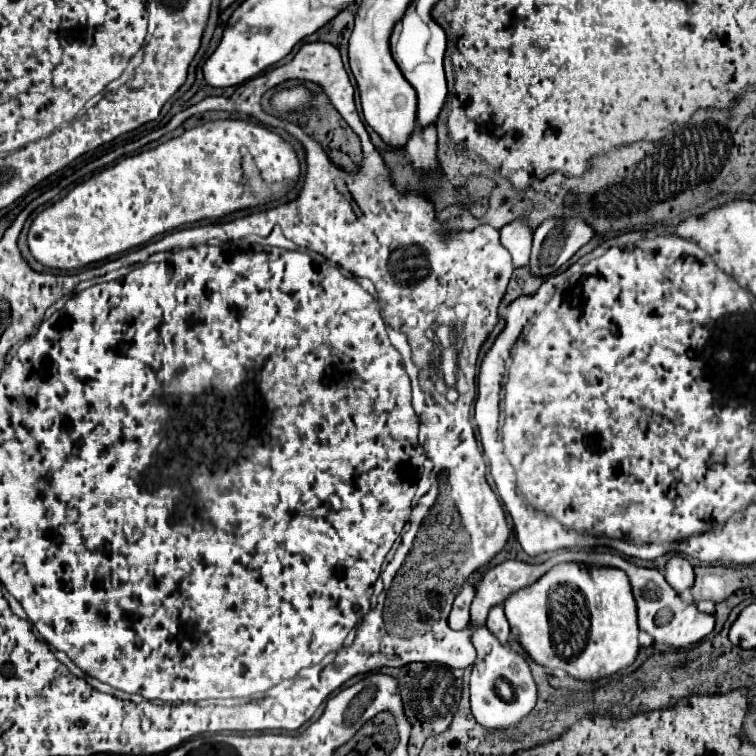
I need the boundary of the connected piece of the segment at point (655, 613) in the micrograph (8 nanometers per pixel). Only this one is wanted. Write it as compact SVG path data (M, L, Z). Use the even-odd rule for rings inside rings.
M564 549L564 551L558 551L554 557L550 557L546 563L538 565L536 579L540 579L548 569L552 569L554 565L564 563L564 561L576 561L576 563L584 563L584 565L610 565L610 567L618 567L618 569L626 571L630 577L632 589L634 589L636 603L638 603L638 625L640 625L640 629L650 633L656 643L672 645L676 649L686 649L686 645L694 645L700 639L704 639L708 633L712 633L712 629L716 625L714 615L700 611L696 607L696 603L692 603L692 601L684 603L682 597L666 583L664 575L658 569L638 567L618 553L596 551L596 549Z

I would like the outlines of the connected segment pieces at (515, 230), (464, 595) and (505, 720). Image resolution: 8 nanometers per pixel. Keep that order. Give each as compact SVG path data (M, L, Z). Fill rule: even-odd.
M516 219L500 229L500 243L510 251L512 265L524 267L530 259L532 247L532 233L524 225L524 219Z
M462 587L462 591L456 595L454 599L454 605L452 605L452 611L448 615L448 625L454 629L454 631L460 631L468 625L468 619L470 619L470 603L474 599L474 587Z
M474 625L470 641L476 649L476 661L472 665L470 677L470 703L474 719L486 729L500 729L500 727L514 727L520 723L536 705L538 691L532 679L530 667L526 659L512 651L508 645L502 645L486 625ZM498 681L506 681L510 685L510 699L504 699L498 691Z

